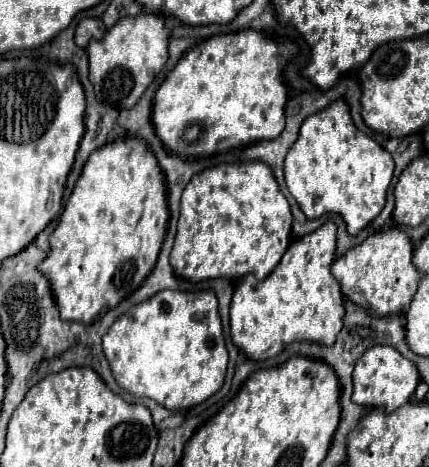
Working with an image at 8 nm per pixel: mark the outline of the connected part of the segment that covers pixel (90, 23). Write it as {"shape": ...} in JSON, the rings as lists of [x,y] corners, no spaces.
{"shape":[[[83,19],[83,21],[79,21],[79,25],[75,29],[75,43],[77,43],[77,47],[85,49],[91,39],[103,39],[105,31],[107,31],[107,27],[101,19]]]}

